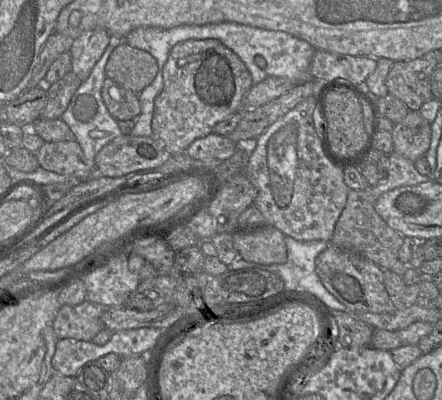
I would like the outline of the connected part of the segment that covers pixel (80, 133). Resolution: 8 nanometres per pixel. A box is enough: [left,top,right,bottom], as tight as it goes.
[61,37,123,167]

